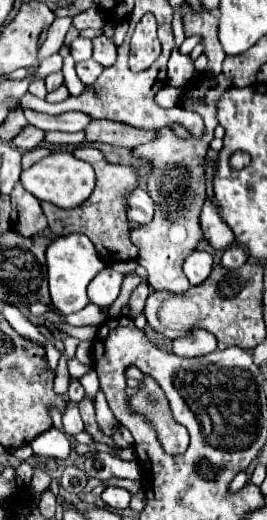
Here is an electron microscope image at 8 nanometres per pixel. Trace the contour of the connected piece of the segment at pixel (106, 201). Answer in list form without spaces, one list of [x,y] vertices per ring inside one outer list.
[[[78,146],[74,150],[74,156],[92,164],[92,168],[96,170],[96,188],[90,194],[90,198],[74,210],[62,210],[50,202],[42,202],[42,210],[48,218],[50,230],[56,236],[64,236],[70,232],[86,234],[94,242],[100,258],[110,258],[112,264],[138,258],[138,248],[134,248],[132,240],[130,240],[132,222],[128,222],[128,216],[126,216],[128,194],[132,194],[132,190],[136,190],[136,186],[138,186],[136,168],[130,164],[110,164],[110,162],[106,162],[104,154],[92,146]]]

